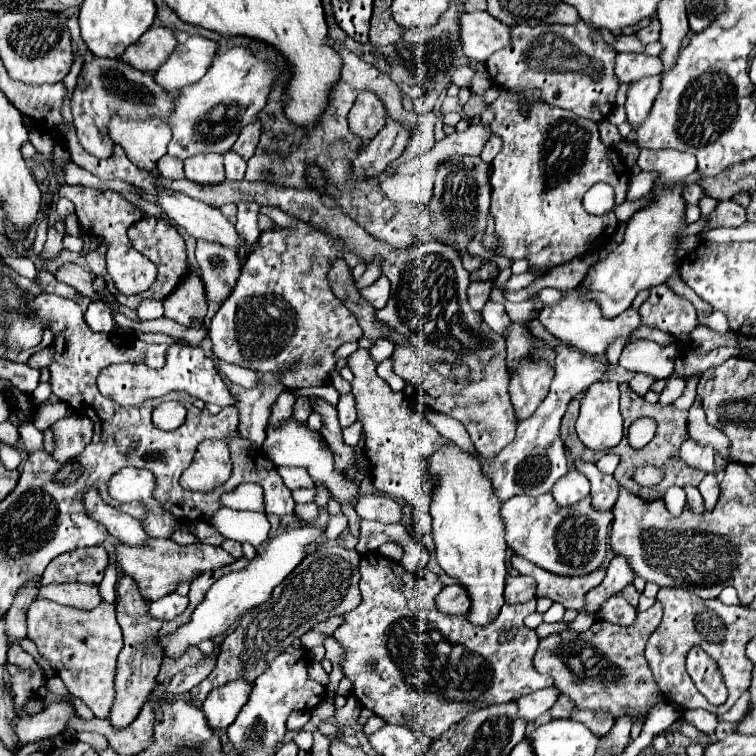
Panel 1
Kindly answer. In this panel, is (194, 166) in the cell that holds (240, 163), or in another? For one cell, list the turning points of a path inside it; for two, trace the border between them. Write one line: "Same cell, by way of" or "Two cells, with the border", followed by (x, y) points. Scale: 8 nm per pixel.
Two cells, with the border (221, 154), (223, 156), (223, 167), (225, 168), (225, 179)

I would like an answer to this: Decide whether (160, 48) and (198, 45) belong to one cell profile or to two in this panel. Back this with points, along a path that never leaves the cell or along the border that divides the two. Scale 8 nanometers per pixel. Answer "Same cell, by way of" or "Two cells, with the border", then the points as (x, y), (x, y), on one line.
Two cells, with the border (155, 71), (168, 60), (171, 53), (174, 53), (174, 50), (179, 45)

